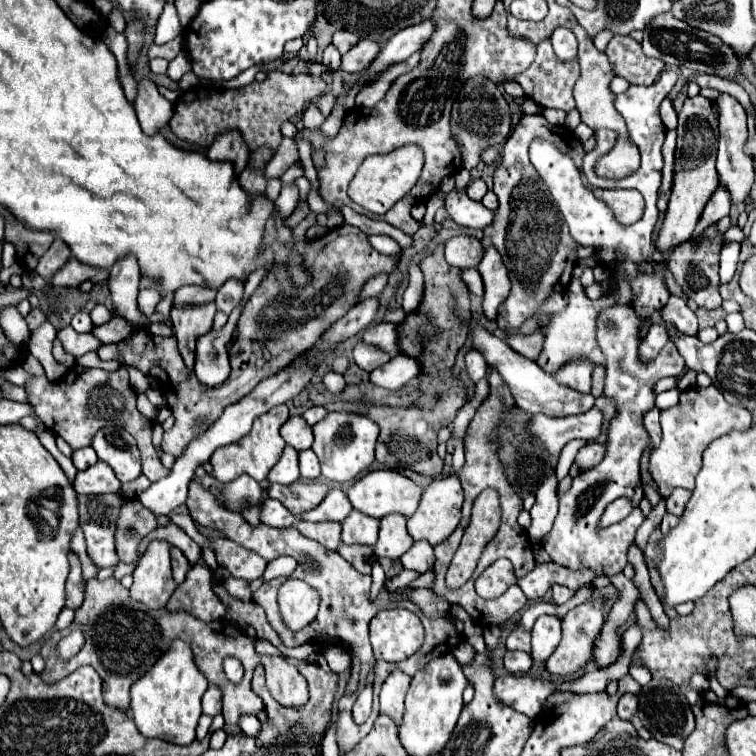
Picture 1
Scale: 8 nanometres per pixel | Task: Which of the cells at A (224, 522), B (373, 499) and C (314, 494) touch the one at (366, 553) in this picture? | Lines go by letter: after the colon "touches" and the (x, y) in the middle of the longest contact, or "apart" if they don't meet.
A: touches (351, 564)
B: apart
C: apart

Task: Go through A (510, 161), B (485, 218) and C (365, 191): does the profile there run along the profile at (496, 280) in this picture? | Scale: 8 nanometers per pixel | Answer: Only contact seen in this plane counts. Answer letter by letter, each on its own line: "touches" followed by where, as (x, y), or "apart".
A: touches (508, 276)
B: apart
C: apart

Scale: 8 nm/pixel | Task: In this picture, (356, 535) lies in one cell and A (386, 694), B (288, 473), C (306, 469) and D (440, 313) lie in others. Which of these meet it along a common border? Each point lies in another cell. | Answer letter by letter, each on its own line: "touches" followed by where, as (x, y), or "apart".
A: apart
B: apart
C: apart
D: apart

